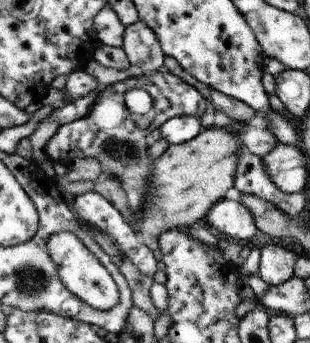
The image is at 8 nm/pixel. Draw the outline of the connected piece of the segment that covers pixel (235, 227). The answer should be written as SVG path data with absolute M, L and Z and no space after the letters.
M219 200L206 217L212 229L233 240L249 240L258 231L251 212L239 200Z

